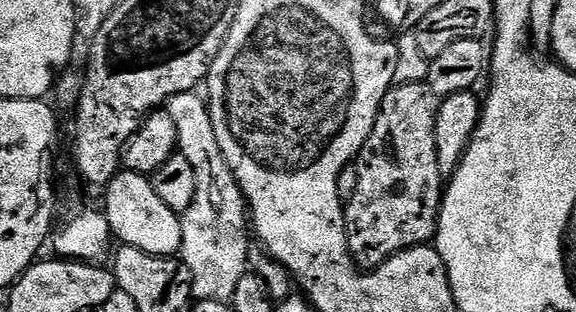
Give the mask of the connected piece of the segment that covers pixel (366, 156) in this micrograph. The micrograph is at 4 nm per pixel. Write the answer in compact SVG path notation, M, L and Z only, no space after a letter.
M426 81L413 82L412 84L404 84L403 86L395 85L384 96L384 100L376 116L376 124L364 144L362 153L356 159L356 177L358 179L356 192L351 198L345 199L344 202L348 248L350 249L350 255L354 258L355 266L361 268L363 271L375 270L380 264L388 261L393 254L399 254L402 250L410 250L414 246L425 246L435 241L438 233L438 211L442 208L442 196L444 193L444 179L440 172L440 164L436 164L436 136L434 135L436 132L436 116L438 115L439 101L438 95L432 92L432 88Z

